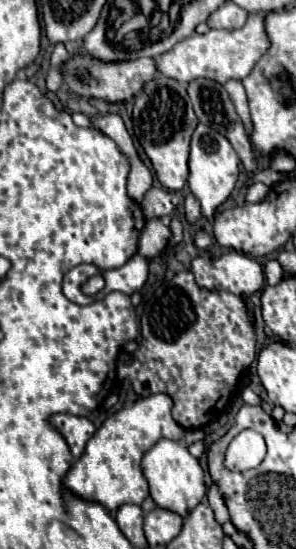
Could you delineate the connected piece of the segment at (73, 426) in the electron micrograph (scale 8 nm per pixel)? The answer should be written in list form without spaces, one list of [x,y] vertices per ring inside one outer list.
[[[55,414],[55,416],[51,416],[51,422],[63,434],[63,438],[67,440],[73,458],[81,456],[87,440],[97,430],[91,420],[81,418],[81,416],[71,416],[71,414]]]

